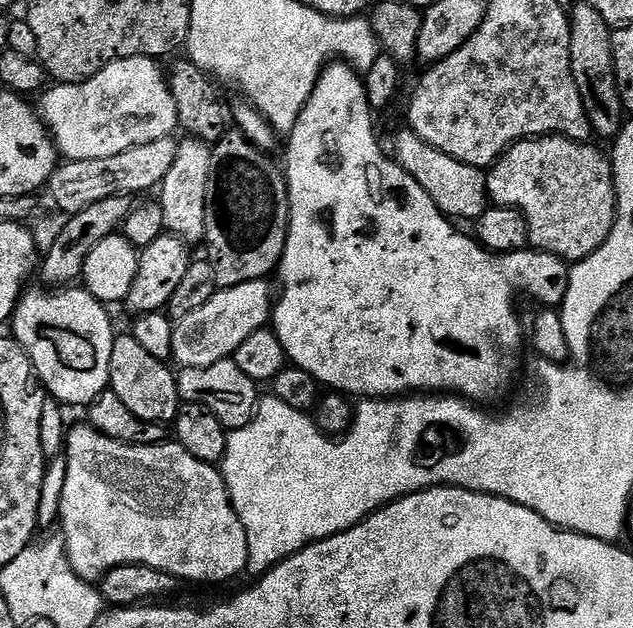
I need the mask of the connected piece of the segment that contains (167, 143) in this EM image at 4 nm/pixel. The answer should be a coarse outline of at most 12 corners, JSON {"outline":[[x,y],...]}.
{"outline":[[179,140],[66,161],[48,184],[67,216],[161,188]]}

